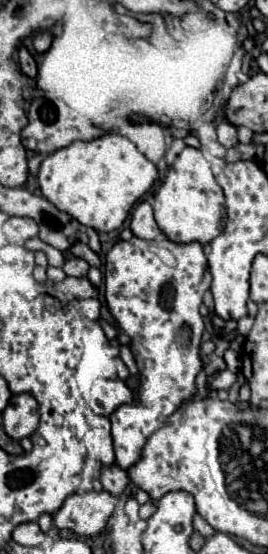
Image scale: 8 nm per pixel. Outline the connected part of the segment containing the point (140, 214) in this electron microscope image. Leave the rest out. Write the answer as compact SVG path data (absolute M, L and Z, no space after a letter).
M142 201L136 205L134 213L132 213L132 221L130 221L130 229L138 239L158 239L160 237L160 227L154 221L152 215L152 205Z

